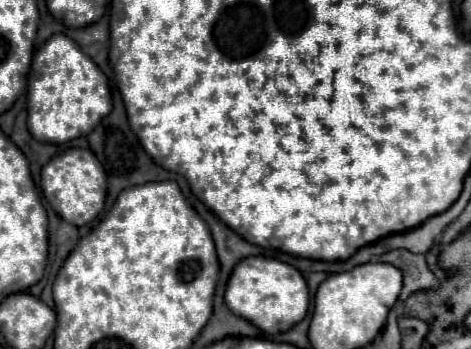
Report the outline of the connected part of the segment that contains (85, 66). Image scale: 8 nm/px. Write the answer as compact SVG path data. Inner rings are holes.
M53 35L33 57L29 75L27 127L37 141L67 143L87 135L113 109L105 73L81 53L77 43L67 35Z

